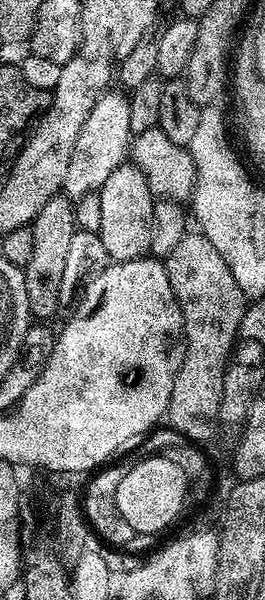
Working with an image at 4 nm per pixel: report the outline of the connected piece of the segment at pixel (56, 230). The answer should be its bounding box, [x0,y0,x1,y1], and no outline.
[22,193,78,321]

